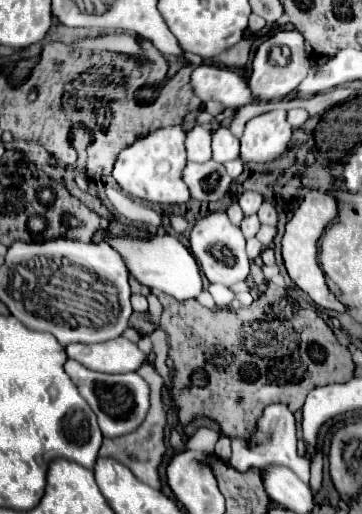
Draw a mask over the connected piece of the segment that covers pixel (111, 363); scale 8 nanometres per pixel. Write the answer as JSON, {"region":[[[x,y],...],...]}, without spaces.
{"region":[[[123,336],[99,344],[69,344],[65,350],[69,358],[85,364],[89,370],[107,374],[137,372],[149,362],[149,356],[137,344]]]}

